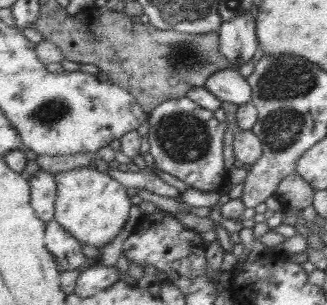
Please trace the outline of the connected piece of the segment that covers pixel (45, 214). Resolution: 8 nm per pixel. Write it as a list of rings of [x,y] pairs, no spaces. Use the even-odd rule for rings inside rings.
[[[43,169],[29,178],[31,205],[35,214],[45,223],[55,215],[56,181],[53,174]]]

